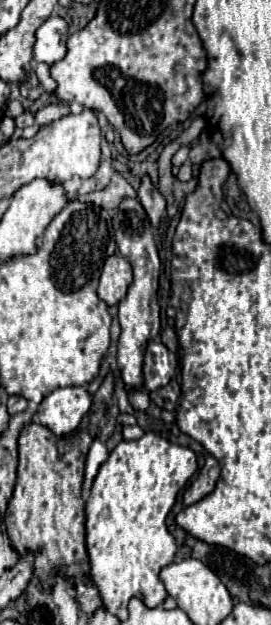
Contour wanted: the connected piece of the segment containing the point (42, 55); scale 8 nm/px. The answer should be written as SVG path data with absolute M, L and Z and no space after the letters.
M49 17L35 31L35 47L33 47L35 61L47 65L61 61L67 53L65 41L67 41L67 21L63 17Z

